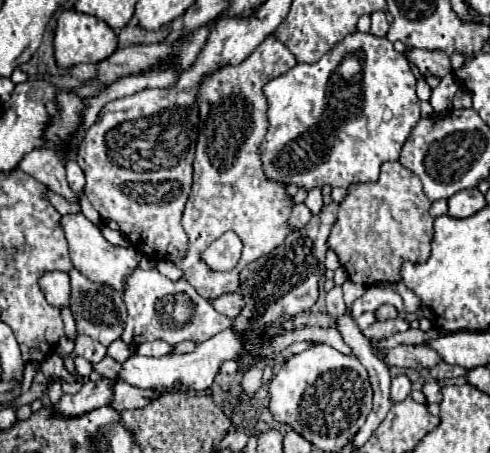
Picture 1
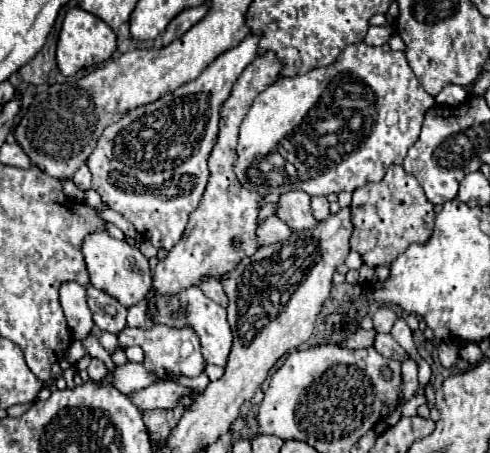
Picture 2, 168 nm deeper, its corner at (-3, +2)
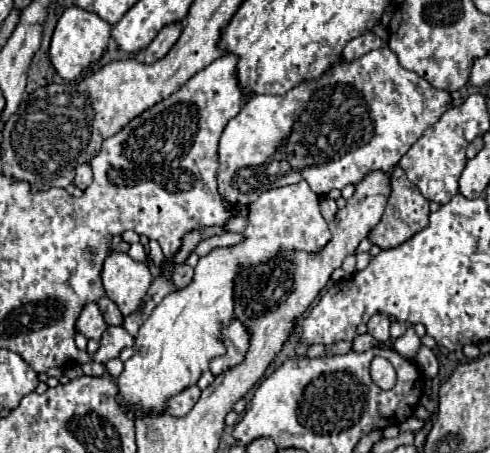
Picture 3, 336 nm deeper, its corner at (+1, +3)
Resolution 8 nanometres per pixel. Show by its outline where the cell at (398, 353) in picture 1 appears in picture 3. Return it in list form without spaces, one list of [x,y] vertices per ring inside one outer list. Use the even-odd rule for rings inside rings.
[[[363,334],[363,336],[355,336],[353,338],[353,350],[355,352],[365,352],[365,350],[369,350],[369,348],[373,348],[375,346],[375,340],[373,340],[373,336],[369,336],[369,334]]]

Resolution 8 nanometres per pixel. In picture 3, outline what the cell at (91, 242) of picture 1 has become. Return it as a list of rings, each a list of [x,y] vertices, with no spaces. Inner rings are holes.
[[[113,252],[103,264],[103,286],[107,296],[121,308],[123,316],[139,310],[153,276],[143,262],[131,260],[125,252]]]

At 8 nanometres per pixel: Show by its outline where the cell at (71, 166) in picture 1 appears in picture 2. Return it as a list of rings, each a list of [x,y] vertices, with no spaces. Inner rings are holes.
[[[81,165],[75,175],[73,175],[73,183],[81,189],[81,191],[87,191],[91,187],[91,173],[89,173],[89,167],[87,165]]]

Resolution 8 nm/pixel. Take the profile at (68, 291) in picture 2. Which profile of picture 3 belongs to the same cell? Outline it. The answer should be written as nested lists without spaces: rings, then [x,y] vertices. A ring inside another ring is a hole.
[[[87,304],[77,320],[77,330],[83,332],[87,338],[93,338],[93,340],[101,340],[103,332],[107,330],[109,326],[105,324],[101,312],[99,312],[99,306],[97,304]]]

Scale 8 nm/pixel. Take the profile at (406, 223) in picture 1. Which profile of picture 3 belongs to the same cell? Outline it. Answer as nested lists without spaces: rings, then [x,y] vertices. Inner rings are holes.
[[[395,166],[389,172],[389,176],[391,176],[391,188],[393,190],[389,196],[387,210],[385,210],[381,222],[369,234],[369,240],[373,244],[377,244],[379,248],[395,248],[397,244],[403,244],[405,240],[409,240],[411,236],[415,236],[419,230],[423,230],[429,224],[429,200],[425,200],[421,196],[417,186],[405,176],[405,172],[399,166]]]

